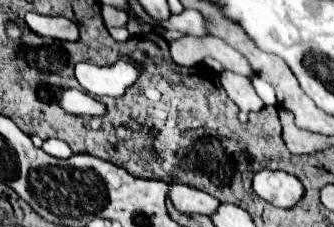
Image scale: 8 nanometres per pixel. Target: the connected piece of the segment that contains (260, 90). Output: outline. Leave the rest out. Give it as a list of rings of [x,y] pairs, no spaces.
[[[251,75],[251,77],[249,77],[249,81],[251,81],[251,85],[255,87],[257,95],[265,101],[265,105],[277,105],[275,91],[273,91],[273,87],[271,87],[267,81],[263,81],[263,79],[261,79],[261,77],[257,77],[257,75]]]

